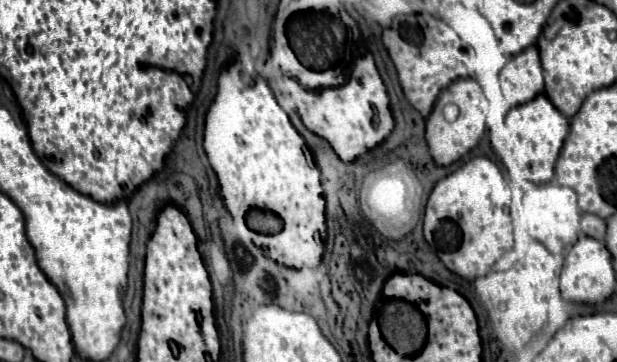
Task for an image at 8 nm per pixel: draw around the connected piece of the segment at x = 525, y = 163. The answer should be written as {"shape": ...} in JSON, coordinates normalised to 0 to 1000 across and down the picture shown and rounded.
{"shape":[[[875,257],[862,279],[830,296],[817,323],[814,373],[794,390],[797,412],[814,439],[830,494],[843,489],[849,500],[875,511],[898,494],[898,450],[921,373],[921,351],[924,351],[921,329],[895,290],[895,279],[882,257]]]}

